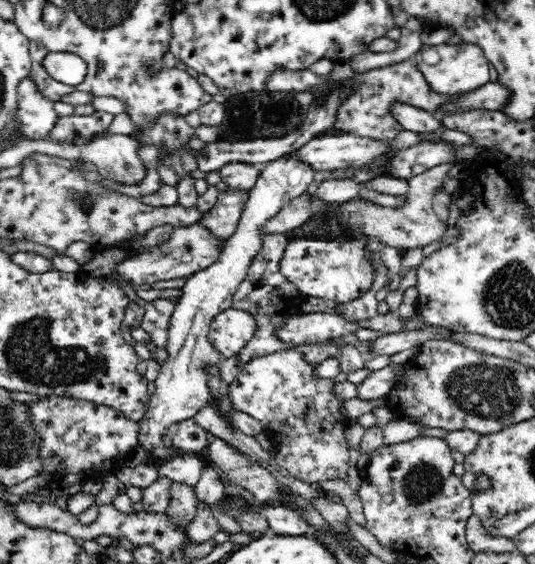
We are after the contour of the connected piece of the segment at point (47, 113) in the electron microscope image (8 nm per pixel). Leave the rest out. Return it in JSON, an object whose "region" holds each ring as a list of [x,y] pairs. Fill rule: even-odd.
{"region":[[[31,77],[25,78],[18,86],[17,107],[20,122],[19,134],[31,140],[45,140],[57,122],[54,112]]]}

